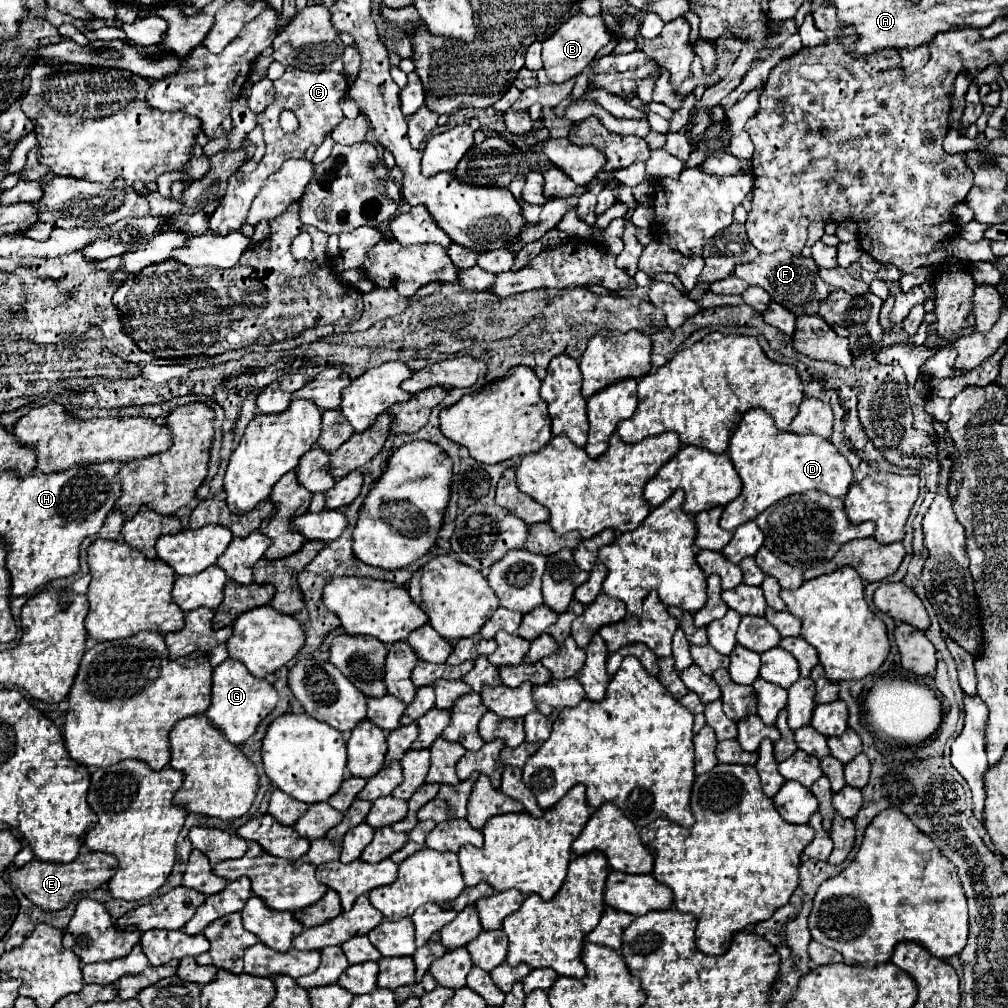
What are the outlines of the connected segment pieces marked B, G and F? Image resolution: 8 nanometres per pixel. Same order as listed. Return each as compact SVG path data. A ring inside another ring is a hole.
M581 12L581 14L571 16L553 36L549 36L543 42L543 66L545 66L549 80L555 84L563 84L563 82L575 78L577 74L581 74L593 62L595 54L605 44L609 44L609 40L611 40L611 32L607 30L601 14L587 16Z
M227 658L213 670L213 696L211 696L211 706L205 712L205 716L217 728L221 728L233 744L241 746L255 734L261 720L275 710L277 700L279 700L277 690L273 688L273 684L269 680L255 678L245 668L243 662L239 662L235 658Z
M777 250L773 254L759 254L751 262L737 264L733 274L741 280L745 280L749 286L763 288L775 302L785 306L795 316L817 314L817 308L825 296L829 296L831 288L819 278L819 268L811 258L805 258L803 254L793 254L787 250Z

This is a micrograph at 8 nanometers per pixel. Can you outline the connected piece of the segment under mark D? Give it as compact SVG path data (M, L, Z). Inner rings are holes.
M749 410L735 434L731 436L729 450L737 474L743 480L741 494L729 502L721 516L721 528L735 530L737 526L755 520L765 508L777 500L801 494L809 490L821 490L829 496L845 496L853 482L853 472L849 462L839 454L839 450L825 438L815 434L793 434L781 432L773 418L765 410Z

